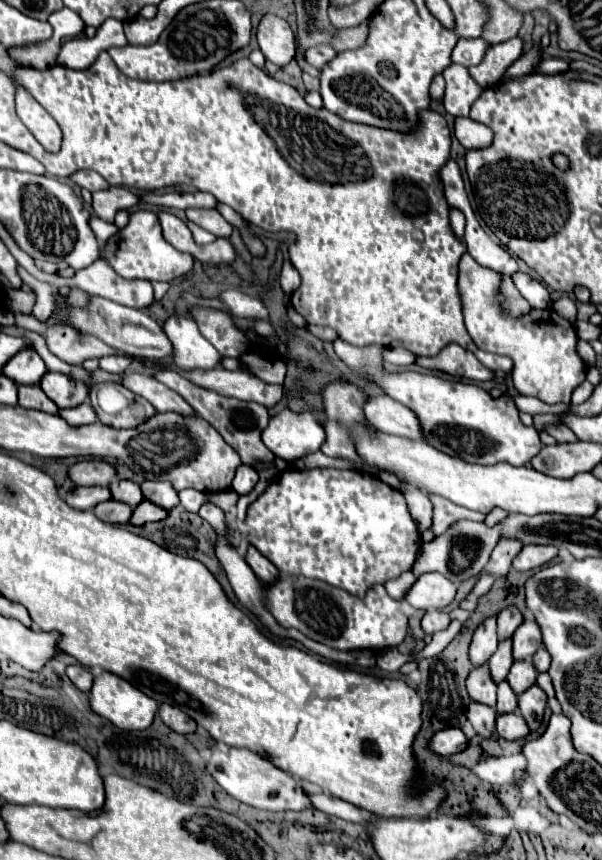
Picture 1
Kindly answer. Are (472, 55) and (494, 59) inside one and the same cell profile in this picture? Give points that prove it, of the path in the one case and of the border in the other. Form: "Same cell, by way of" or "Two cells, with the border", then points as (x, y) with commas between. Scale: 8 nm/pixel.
Two cells, with the border (468, 68), (474, 65), (479, 65), (482, 62), (484, 55), (486, 55), (486, 53), (488, 52), (488, 49), (491, 47), (491, 45)

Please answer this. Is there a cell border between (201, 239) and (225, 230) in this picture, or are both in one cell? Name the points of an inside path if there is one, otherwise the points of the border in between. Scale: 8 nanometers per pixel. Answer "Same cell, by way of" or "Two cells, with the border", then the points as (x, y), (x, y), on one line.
Two cells, with the border (188, 219), (202, 227), (202, 229), (205, 229), (210, 233), (214, 234), (217, 238)

